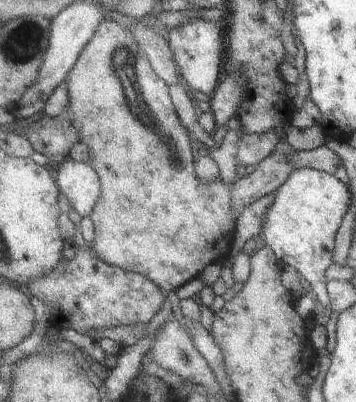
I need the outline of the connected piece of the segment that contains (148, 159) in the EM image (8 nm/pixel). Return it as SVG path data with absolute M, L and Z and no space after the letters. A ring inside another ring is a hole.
M113 16L111 19L105 19L100 24L100 28L97 29L92 41L84 48L77 64L73 67L69 76L68 91L70 92L70 112L68 116L73 120L81 141L89 148L91 153L89 164L100 174L102 182L100 201L96 204L96 208L90 216L94 222L96 232L95 240L91 245L94 255L111 266L145 275L153 282L156 282L164 292L179 290L181 286L185 286L187 282L191 282L194 278L201 278L205 269L212 268L213 265L227 260L232 252L238 218L243 214L243 210L236 213L232 203L232 193L235 192L234 188L239 180L233 179L233 181L227 183L217 177L207 186L200 181L196 173L196 161L193 158L196 145L189 141L189 132L181 122L181 118L177 116L177 112L175 112L175 106L173 106L171 94L169 94L169 85L156 73L148 54L142 49L141 43L133 34L133 31L127 27L124 19Z

